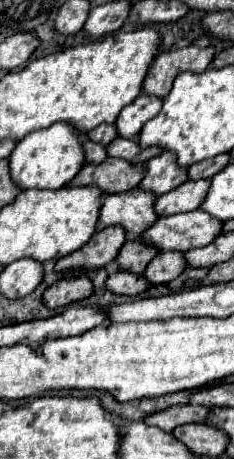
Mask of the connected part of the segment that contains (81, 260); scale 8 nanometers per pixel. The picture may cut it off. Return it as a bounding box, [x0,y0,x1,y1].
[54,227,126,273]

